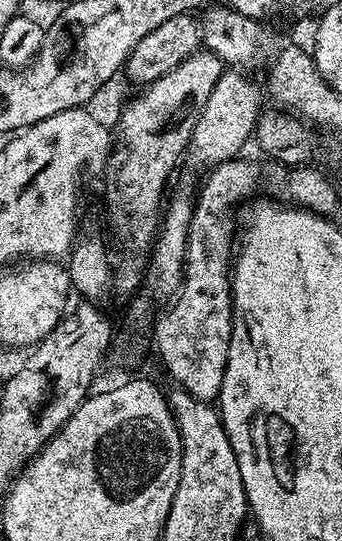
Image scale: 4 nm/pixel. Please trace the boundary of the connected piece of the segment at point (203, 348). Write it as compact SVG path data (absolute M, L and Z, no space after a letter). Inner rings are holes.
M242 160L225 161L207 172L210 174L207 175L202 190L196 193L194 202L182 285L154 325L154 341L158 344L162 365L170 372L171 379L196 399L211 403L217 402L224 383L228 343L234 322L230 275L236 229L234 233L230 212L234 205L241 206L247 199L253 198L253 193L262 181L261 167L254 161Z

